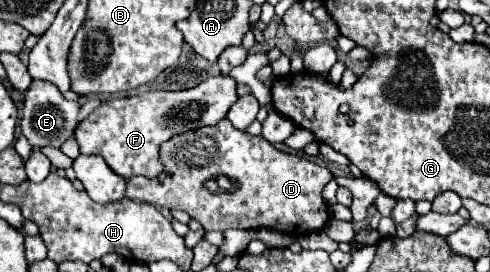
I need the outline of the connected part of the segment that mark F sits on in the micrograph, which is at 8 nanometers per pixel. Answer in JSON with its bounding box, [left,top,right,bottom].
[75,75,237,179]

